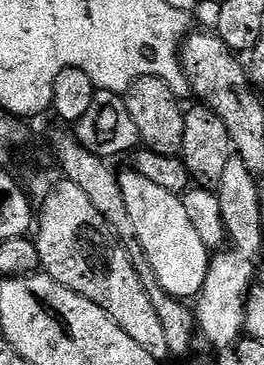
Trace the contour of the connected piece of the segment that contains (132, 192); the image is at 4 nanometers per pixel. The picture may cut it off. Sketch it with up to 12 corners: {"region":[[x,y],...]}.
{"region":[[118,183],[158,285],[197,298],[211,254],[181,196]]}

